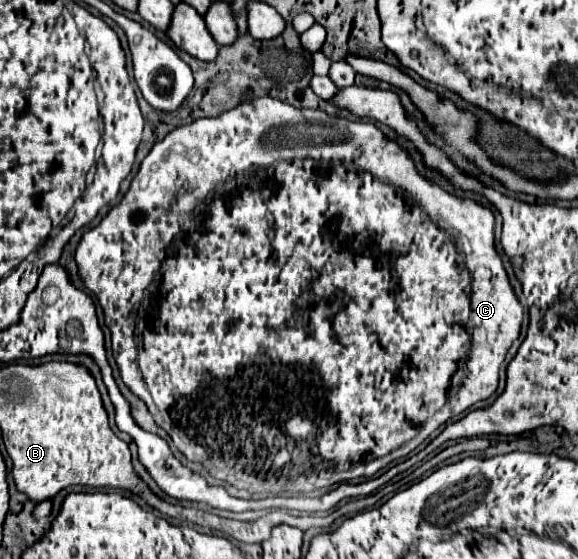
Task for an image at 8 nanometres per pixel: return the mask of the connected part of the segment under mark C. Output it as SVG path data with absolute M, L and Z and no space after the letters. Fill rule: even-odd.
M256 97L254 101L242 103L236 109L222 113L216 119L214 117L198 119L188 125L176 127L162 141L158 141L152 147L152 151L146 155L124 199L110 209L110 213L102 219L100 225L84 233L74 257L78 263L78 275L82 277L82 283L92 293L96 293L104 309L104 319L112 333L112 353L126 387L146 403L156 425L170 435L176 449L188 461L202 463L214 479L226 481L250 493L278 495L278 493L310 493L314 489L328 489L332 485L346 483L358 477L370 479L390 463L406 457L442 423L470 409L478 401L486 401L498 389L500 365L510 345L518 339L522 319L524 319L522 303L518 301L508 281L506 269L502 265L502 257L494 247L492 211L478 201L450 195L438 183L432 183L430 179L420 175L412 157L398 143L390 141L374 123L348 121L344 117L340 117L338 123L334 121L326 123L326 119L338 119L338 117L330 117L320 109L296 109L272 97ZM246 151L268 151L268 157L280 157L280 161L270 165L252 165L250 169L234 175L240 167L244 167ZM252 269L264 273L256 277L254 287L248 287L244 285L244 281L246 279L248 283L252 281L248 277L250 275L248 271ZM136 309L140 313L140 319L136 319L136 331L138 337L142 335L142 350L138 351L137 363L136 343L134 343ZM202 331L210 331L208 337L210 341L206 341L206 335Z

